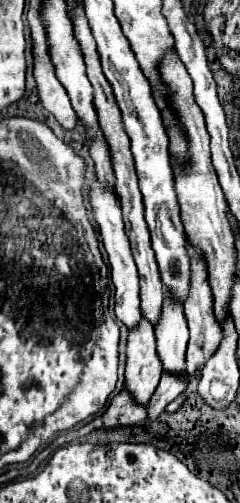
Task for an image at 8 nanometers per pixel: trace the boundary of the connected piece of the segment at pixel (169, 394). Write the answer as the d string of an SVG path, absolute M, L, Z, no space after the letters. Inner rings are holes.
M163 375L159 387L155 389L155 393L151 395L149 403L147 403L147 419L157 419L165 407L183 391L183 385L179 385L179 381L171 381L171 377Z

